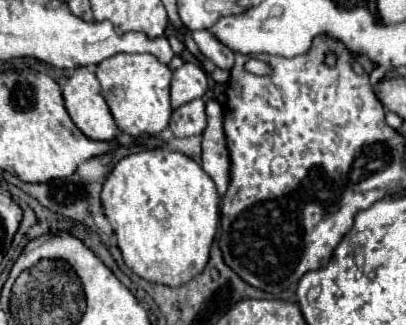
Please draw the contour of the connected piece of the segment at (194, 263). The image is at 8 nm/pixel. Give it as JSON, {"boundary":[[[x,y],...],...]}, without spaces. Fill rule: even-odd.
{"boundary":[[[164,148],[130,154],[112,168],[100,196],[122,258],[140,278],[182,286],[204,270],[218,226],[220,198],[212,178],[190,156]]]}

